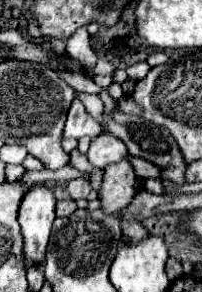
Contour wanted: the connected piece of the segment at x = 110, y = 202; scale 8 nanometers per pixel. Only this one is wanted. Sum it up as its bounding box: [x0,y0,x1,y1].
[99,155,135,215]

